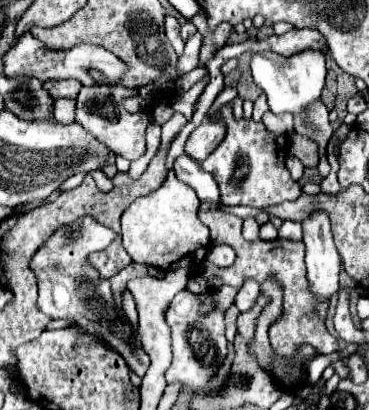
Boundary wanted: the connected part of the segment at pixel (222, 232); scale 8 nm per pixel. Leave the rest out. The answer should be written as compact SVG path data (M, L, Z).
M201 205L199 217L211 229L211 243L227 243L237 251L235 263L231 267L225 267L225 269L219 269L205 259L205 263L201 263L201 269L199 269L199 275L205 281L217 277L225 283L225 279L231 279L233 287L243 287L243 283L247 279L255 279L257 283L263 283L269 277L273 277L281 285L281 289L283 289L283 315L269 327L271 347L275 349L275 355L279 359L293 357L297 345L301 345L301 343L311 343L323 355L335 353L339 349L337 339L329 335L325 325L317 325L317 321L313 321L313 313L309 313L309 309L313 309L313 297L309 297L309 285L305 281L305 261L303 261L305 245L303 245L303 241L285 241L285 239L261 241L261 239L257 239L257 241L249 243L241 237L239 223L243 223L243 221L239 217L235 217L231 213L209 213L209 205Z

